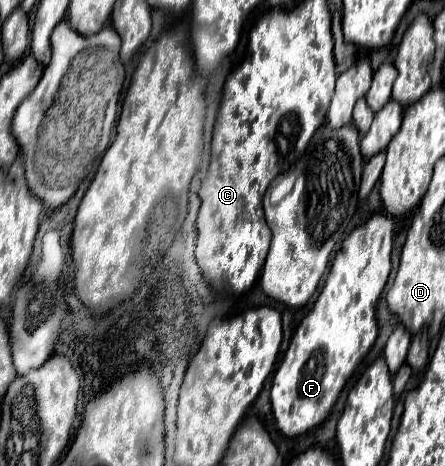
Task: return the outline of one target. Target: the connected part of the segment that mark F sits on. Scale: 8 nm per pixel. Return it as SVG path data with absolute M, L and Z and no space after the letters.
M384 213L356 227L336 251L326 285L312 311L298 325L272 379L270 403L276 427L286 437L302 435L324 423L348 377L378 337L376 301L390 275L394 221Z

